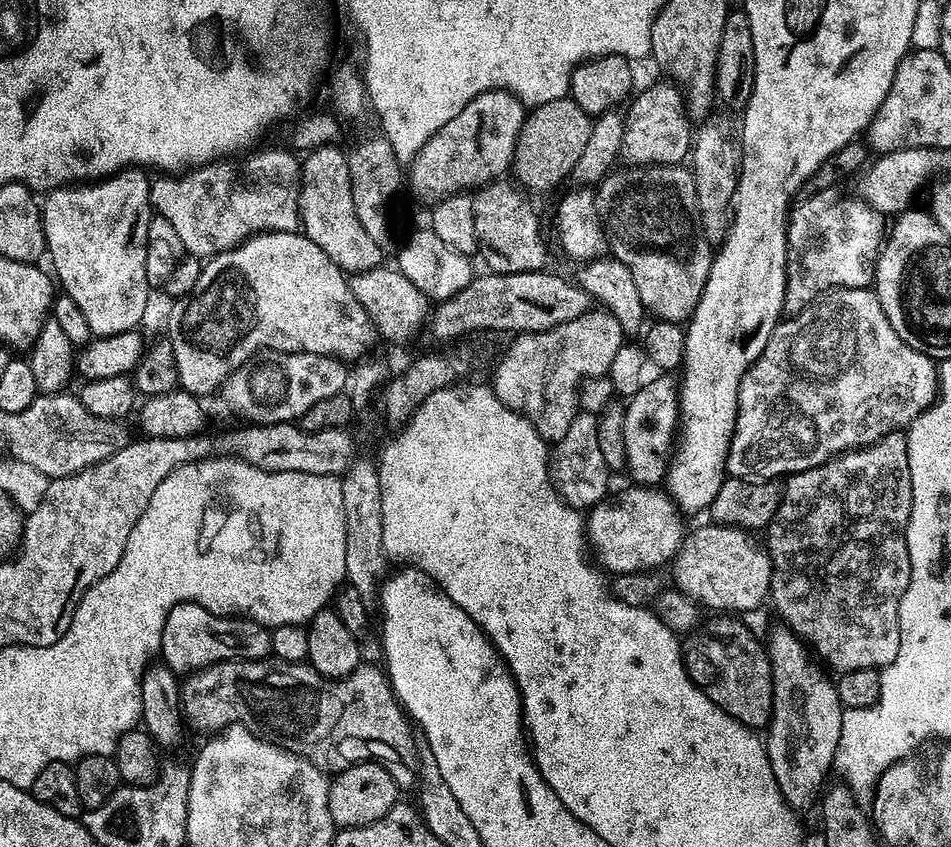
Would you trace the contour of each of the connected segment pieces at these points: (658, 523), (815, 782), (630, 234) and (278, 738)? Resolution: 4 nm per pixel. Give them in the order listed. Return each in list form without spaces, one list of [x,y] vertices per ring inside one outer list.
[[[656,486],[631,487],[626,489],[625,492],[618,493],[617,496],[612,494],[601,500],[586,516],[586,535],[591,551],[594,553],[595,563],[610,574],[660,570],[660,567],[667,560],[668,563],[675,561],[677,552],[684,545],[686,535],[684,519],[686,519],[686,516],[667,491]]]
[[[779,627],[774,629],[772,637],[766,640],[768,661],[772,663],[772,721],[766,729],[766,747],[768,761],[774,770],[774,778],[778,782],[780,793],[784,795],[784,801],[794,810],[801,810],[800,808],[810,807],[812,799],[814,804],[818,793],[825,787],[824,779],[827,778],[828,771],[833,771],[838,738],[842,734],[842,714],[845,707],[839,700],[839,690],[833,677],[828,677],[829,673],[817,663],[809,645],[805,644],[791,628]]]
[[[650,164],[647,166],[624,166],[624,169],[613,170],[599,181],[598,192],[601,197],[612,203],[612,209],[606,212],[606,235],[611,255],[634,274],[634,286],[638,286],[638,298],[642,298],[645,309],[654,314],[657,321],[668,321],[680,324],[692,319],[698,306],[699,298],[692,296],[694,274],[702,276],[702,260],[713,256],[709,239],[701,231],[697,217],[684,204],[693,203],[696,195],[696,182],[693,173],[684,166],[667,164]]]
[[[275,658],[223,660],[221,664],[211,664],[208,668],[199,668],[196,672],[187,673],[180,685],[180,702],[185,717],[200,716],[200,724],[204,728],[223,730],[229,728],[232,724],[241,724],[243,728],[250,730],[255,736],[261,736],[263,740],[271,740],[272,743],[277,744],[280,748],[285,748],[288,752],[293,752],[302,758],[306,758],[314,766],[323,768],[325,773],[335,774],[343,770],[343,768],[349,768],[352,764],[375,762],[387,766],[388,773],[394,778],[397,789],[404,790],[404,788],[410,787],[411,784],[413,787],[417,783],[418,756],[416,760],[416,736],[412,733],[414,724],[408,712],[405,711],[403,704],[401,704],[400,699],[394,694],[392,684],[389,683],[383,667],[376,665],[375,668],[374,665],[368,664],[368,662],[362,662],[349,676],[344,676],[340,680],[328,680],[307,662],[295,664],[294,662],[286,662]]]

